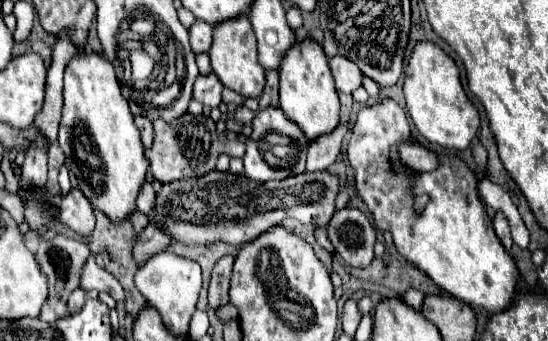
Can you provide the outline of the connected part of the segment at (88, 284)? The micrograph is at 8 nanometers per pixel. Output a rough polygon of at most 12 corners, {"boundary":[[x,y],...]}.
{"boundary":[[89,256],[81,268],[83,290],[107,292],[117,302],[125,300],[115,276],[95,264]]}

